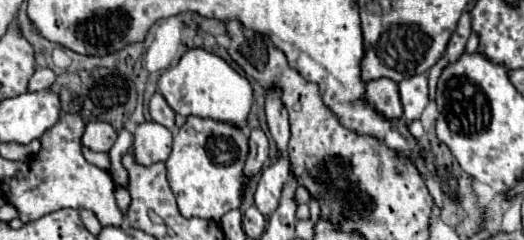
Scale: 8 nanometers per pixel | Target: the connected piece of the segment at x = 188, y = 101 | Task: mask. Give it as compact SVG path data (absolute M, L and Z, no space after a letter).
M190 49L182 59L158 77L158 91L166 103L180 115L210 117L224 123L234 123L238 129L248 129L248 115L254 105L254 89L246 77L236 73L222 57L204 49Z

